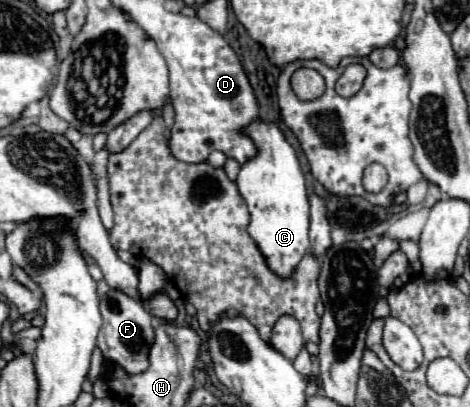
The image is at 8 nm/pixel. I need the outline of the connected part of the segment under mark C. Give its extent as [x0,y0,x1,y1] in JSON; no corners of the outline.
[236,123,310,279]

